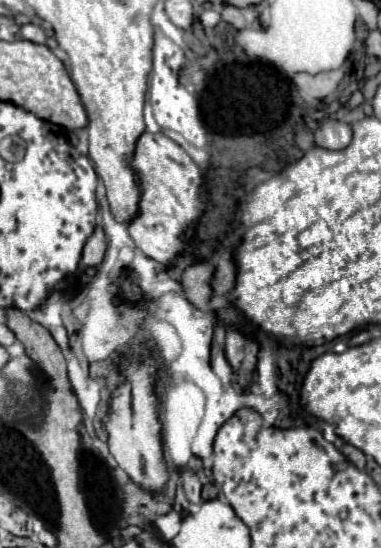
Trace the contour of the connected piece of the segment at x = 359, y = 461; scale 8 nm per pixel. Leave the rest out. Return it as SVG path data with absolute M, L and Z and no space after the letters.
M345 444L341 452L343 452L343 456L345 456L349 462L353 462L359 470L365 470L365 454L363 454L361 450L357 450L357 448L351 446L351 444Z

